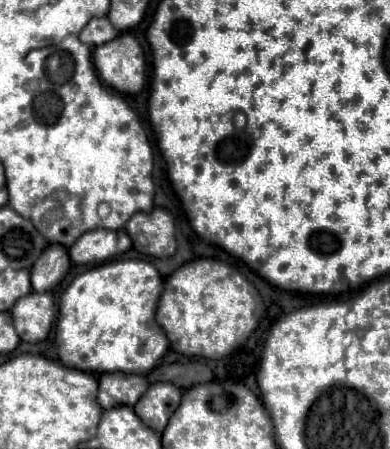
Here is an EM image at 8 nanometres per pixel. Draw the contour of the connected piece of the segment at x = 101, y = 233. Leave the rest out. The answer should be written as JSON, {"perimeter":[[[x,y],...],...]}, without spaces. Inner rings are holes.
{"perimeter":[[[91,230],[85,232],[69,248],[69,256],[75,264],[97,264],[105,262],[117,254],[123,254],[131,248],[131,238],[125,230]]]}

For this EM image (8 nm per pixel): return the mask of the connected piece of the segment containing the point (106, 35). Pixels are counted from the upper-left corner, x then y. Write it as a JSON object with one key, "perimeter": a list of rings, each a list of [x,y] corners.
{"perimeter":[[[103,16],[103,18],[93,18],[89,20],[89,24],[81,30],[79,34],[79,40],[91,48],[95,46],[101,46],[109,40],[113,40],[117,36],[117,28],[113,28],[113,24]]]}

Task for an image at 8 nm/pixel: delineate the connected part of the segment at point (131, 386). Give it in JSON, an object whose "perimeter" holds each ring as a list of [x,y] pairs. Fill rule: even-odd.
{"perimeter":[[[101,374],[99,376],[99,404],[103,408],[113,406],[133,406],[149,388],[149,382],[145,376],[139,374]]]}

